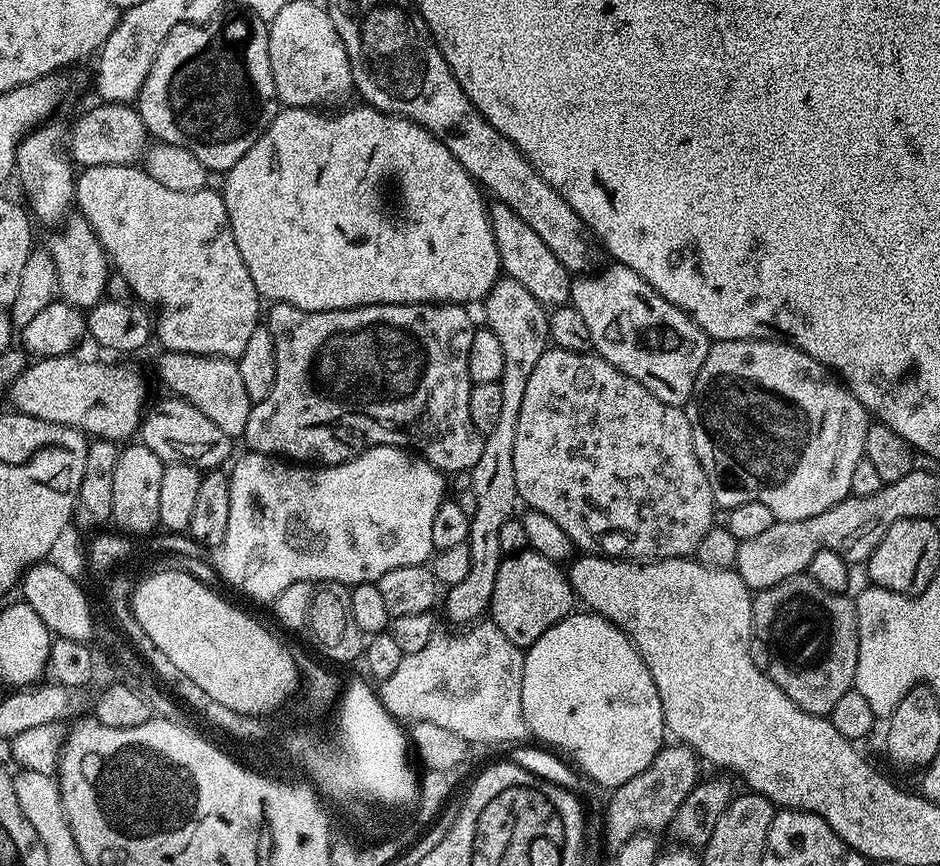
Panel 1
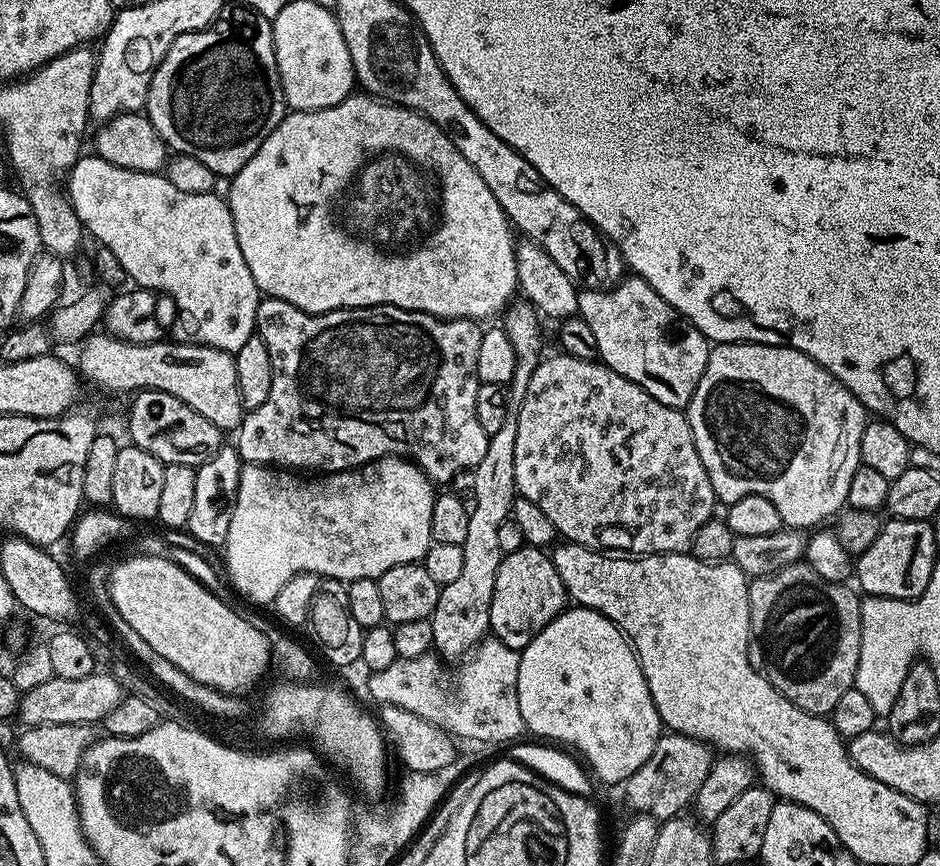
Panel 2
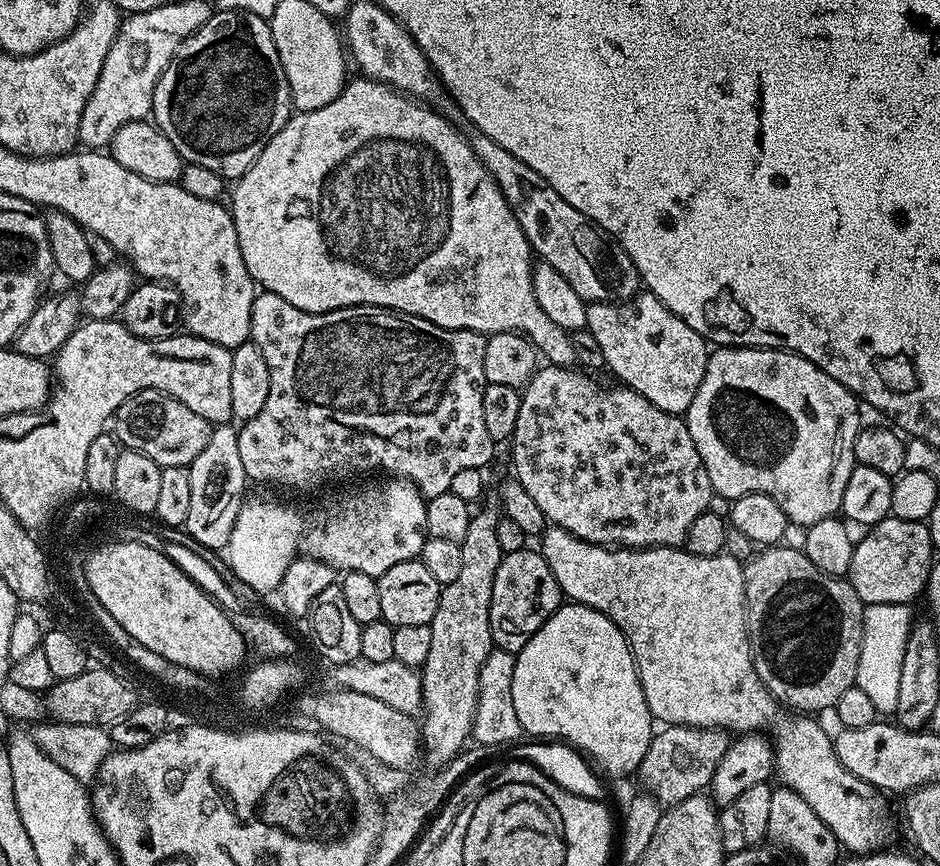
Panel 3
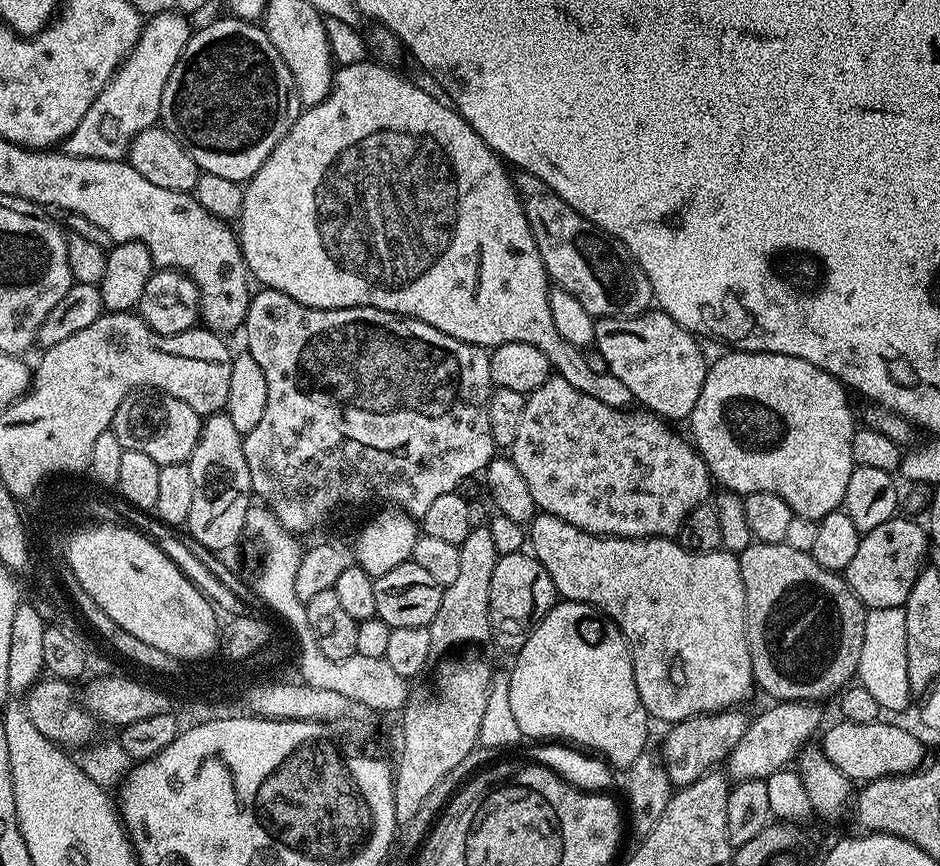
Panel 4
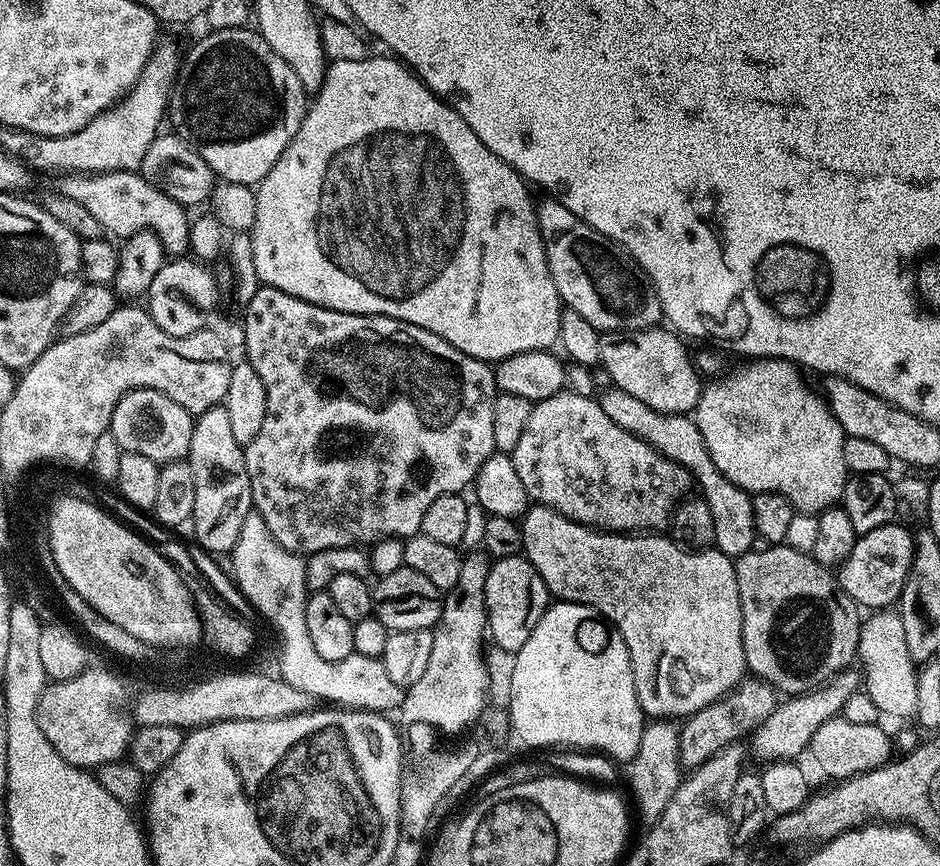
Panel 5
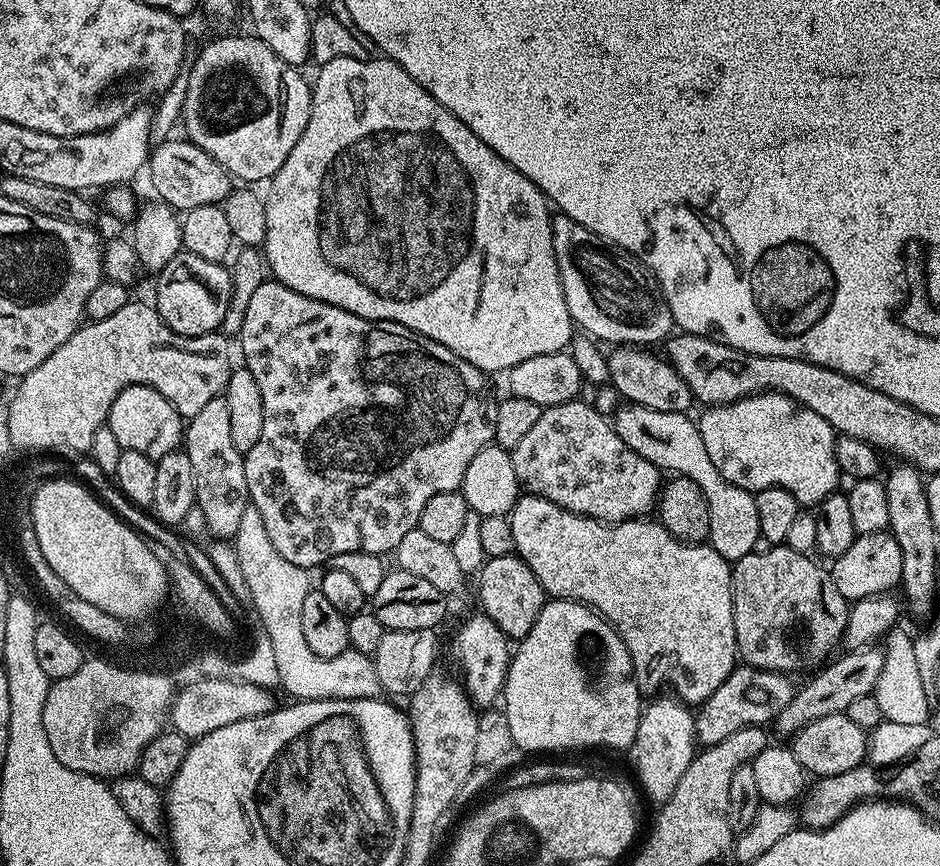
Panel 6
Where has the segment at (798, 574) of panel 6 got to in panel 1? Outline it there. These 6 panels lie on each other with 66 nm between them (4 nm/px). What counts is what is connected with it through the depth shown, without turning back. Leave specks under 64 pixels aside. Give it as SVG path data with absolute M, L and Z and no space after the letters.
M807 574L786 578L753 595L752 626L755 639L761 640L772 651L772 661L766 664L770 679L802 710L815 716L831 717L838 698L842 698L842 694L849 692L856 683L858 618L853 597L826 590Z

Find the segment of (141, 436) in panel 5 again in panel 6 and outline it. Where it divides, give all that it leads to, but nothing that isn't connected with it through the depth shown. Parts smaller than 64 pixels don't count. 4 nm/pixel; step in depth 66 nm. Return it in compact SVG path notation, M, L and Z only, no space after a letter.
M131 384L118 394L118 398L114 398L106 426L114 433L114 438L118 438L121 450L138 450L138 454L146 454L146 458L157 461L181 447L186 420L158 390Z

